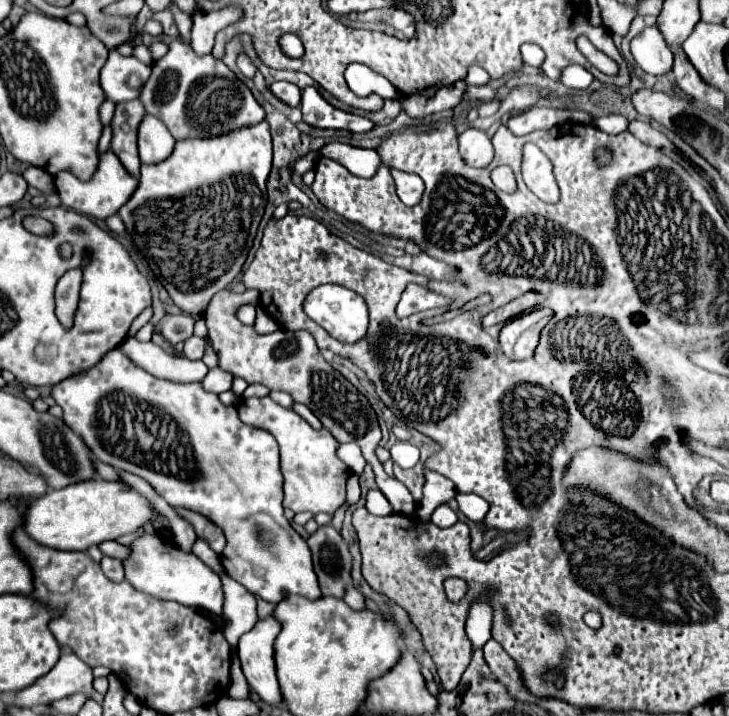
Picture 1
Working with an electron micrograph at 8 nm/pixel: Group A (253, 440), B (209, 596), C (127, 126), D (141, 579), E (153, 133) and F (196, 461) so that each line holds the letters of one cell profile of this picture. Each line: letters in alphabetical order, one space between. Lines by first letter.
A F
B D
C
E

